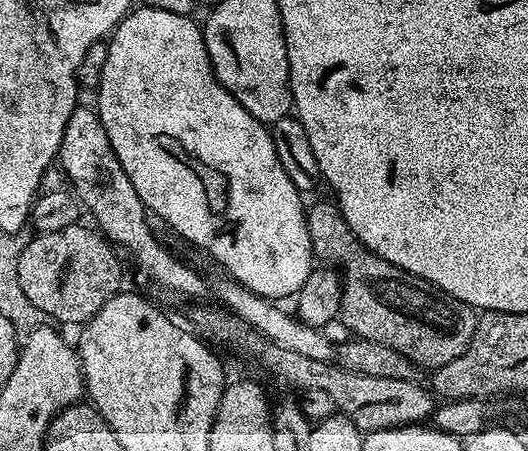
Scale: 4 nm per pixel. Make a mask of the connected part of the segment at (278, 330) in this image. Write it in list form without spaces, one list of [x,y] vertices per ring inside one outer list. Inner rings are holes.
[[[221,277],[212,283],[212,295],[219,299],[217,301],[223,308],[232,312],[240,321],[247,323],[253,331],[272,340],[276,345],[284,349],[292,349],[292,353],[303,354],[304,357],[315,358],[318,361],[331,362],[336,353],[336,347],[330,344],[330,339],[325,334],[325,330],[317,327],[309,327],[306,323],[301,323],[293,314],[281,311],[279,304],[273,299],[266,299],[262,295],[257,295],[248,290],[244,285],[235,283],[229,277]]]

